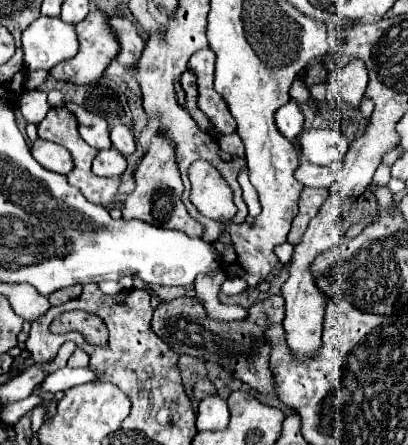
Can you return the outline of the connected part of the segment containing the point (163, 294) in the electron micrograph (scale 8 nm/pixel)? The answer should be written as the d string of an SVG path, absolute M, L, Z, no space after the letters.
M146 283L158 297L160 301L168 301L168 299L176 299L178 295L186 295L186 287L158 287L158 285L152 285L152 283Z

